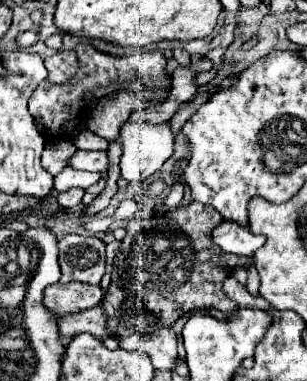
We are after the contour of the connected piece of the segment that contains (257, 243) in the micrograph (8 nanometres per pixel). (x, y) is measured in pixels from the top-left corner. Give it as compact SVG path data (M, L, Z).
M226 219L212 229L212 241L228 253L252 255L264 245L264 235L254 235L248 227Z

